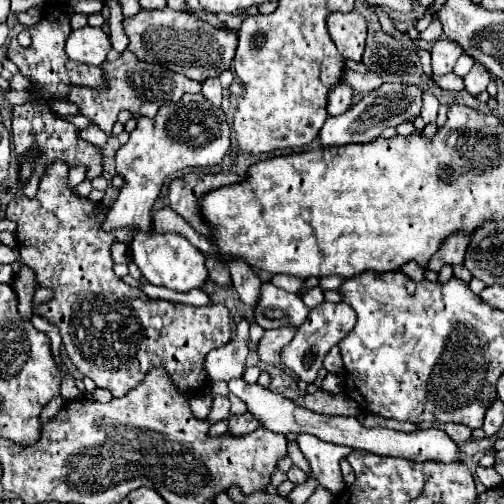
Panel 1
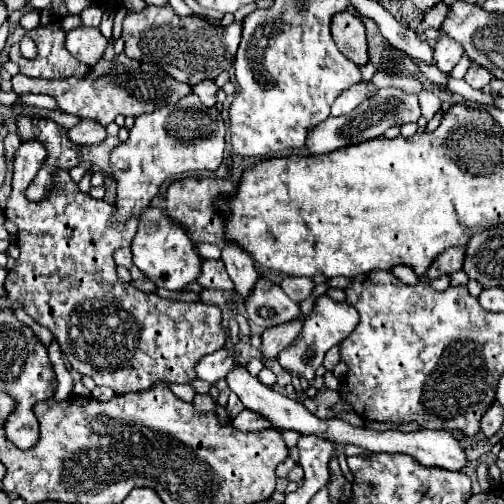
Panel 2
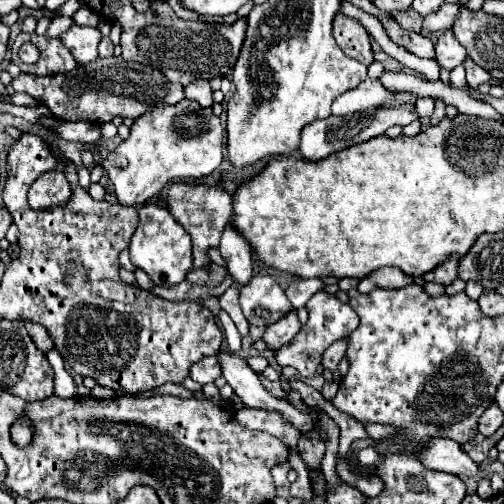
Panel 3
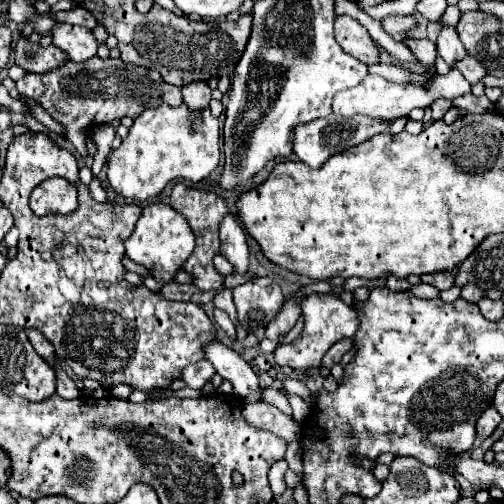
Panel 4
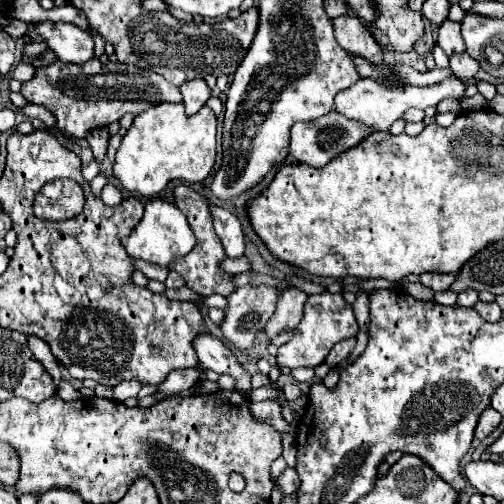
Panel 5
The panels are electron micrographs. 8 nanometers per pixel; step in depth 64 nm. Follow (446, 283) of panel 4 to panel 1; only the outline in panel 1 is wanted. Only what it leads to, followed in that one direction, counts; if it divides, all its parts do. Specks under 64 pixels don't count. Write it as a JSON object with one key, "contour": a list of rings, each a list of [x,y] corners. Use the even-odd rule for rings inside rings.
{"contour":[[[456,232],[456,234],[450,234],[442,244],[440,248],[436,250],[436,254],[430,258],[428,262],[428,270],[436,270],[440,272],[440,268],[444,264],[462,264],[464,262],[464,252],[470,244],[470,236],[462,234],[462,232]]]}

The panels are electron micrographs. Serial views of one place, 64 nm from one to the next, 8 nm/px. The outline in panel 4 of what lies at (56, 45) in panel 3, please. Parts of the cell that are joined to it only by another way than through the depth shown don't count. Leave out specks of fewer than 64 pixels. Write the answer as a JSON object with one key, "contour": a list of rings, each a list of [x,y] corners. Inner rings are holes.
{"contour":[[[20,36],[14,48],[14,62],[22,68],[32,68],[32,72],[48,72],[52,68],[60,68],[68,62],[68,56],[54,44],[42,48],[38,42],[28,42],[26,36]],[[30,54],[30,58],[26,56]]]}

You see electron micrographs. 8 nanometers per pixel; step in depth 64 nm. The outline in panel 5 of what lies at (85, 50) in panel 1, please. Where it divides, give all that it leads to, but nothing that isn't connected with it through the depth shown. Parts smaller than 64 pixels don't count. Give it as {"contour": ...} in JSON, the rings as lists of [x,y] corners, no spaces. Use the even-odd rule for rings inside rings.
{"contour":[[[54,22],[36,24],[36,32],[48,42],[60,60],[84,64],[94,58],[94,42],[86,30],[80,30],[74,24],[60,24],[60,30]]]}

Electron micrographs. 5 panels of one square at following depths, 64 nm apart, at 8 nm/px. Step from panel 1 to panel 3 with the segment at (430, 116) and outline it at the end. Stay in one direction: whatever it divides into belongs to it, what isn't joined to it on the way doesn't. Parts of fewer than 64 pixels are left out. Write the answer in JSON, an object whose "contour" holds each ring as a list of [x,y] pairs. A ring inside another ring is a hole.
{"contour":[[[430,96],[418,98],[418,102],[416,102],[416,112],[418,112],[418,118],[432,116],[432,112],[434,112],[434,98],[430,98]]]}

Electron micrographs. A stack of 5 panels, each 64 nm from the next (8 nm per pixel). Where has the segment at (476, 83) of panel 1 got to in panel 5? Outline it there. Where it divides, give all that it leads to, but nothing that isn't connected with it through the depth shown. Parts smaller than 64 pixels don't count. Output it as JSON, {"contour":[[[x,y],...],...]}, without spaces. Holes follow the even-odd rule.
{"contour":[[[466,52],[460,56],[452,56],[450,68],[456,76],[460,76],[460,80],[474,80],[474,76],[480,72],[480,64],[476,64],[476,60]]]}

